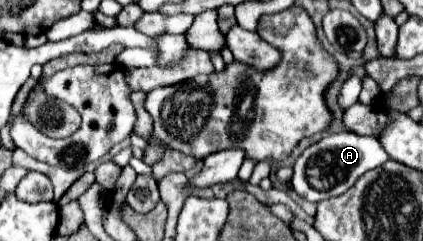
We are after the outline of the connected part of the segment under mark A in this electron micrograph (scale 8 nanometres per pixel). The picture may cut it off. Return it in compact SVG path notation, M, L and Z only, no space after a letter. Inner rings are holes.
M354 132L328 134L322 140L308 146L298 156L298 160L294 162L294 174L290 184L294 192L304 200L322 202L348 192L364 172L380 166L386 160L388 160L388 154L384 154L382 144L374 136L360 136Z

